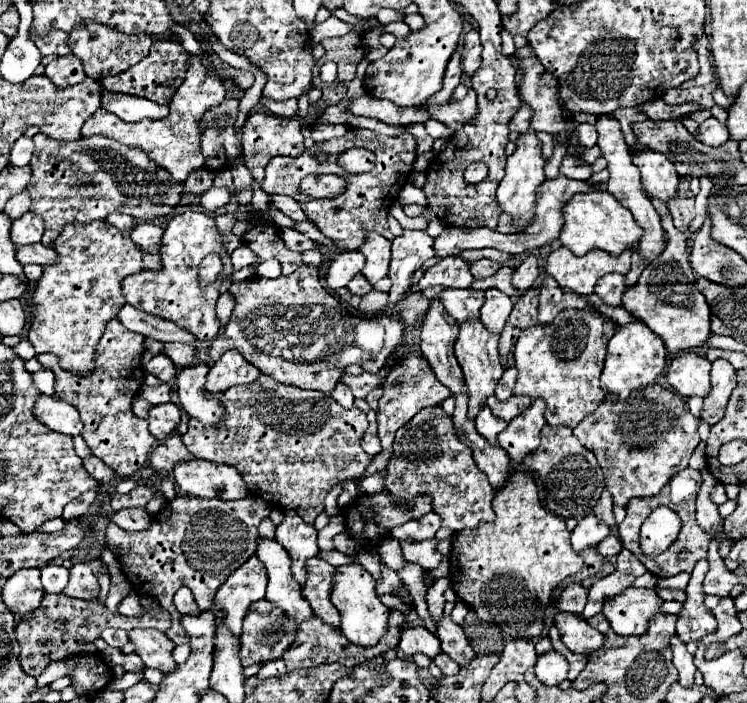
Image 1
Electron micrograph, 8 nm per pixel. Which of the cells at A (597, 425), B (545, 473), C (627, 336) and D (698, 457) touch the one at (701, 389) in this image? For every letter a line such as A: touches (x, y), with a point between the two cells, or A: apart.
A: touches (680, 394)
B: apart
C: touches (666, 365)
D: apart

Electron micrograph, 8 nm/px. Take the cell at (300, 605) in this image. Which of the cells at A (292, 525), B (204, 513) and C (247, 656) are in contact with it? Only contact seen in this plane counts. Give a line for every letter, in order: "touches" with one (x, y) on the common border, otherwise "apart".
A: touches (290, 560)
B: touches (256, 545)
C: touches (282, 610)

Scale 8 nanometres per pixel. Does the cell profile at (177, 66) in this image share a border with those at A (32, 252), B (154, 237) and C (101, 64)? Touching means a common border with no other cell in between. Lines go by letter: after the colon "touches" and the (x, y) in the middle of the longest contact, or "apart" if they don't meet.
A: apart
B: apart
C: touches (132, 65)

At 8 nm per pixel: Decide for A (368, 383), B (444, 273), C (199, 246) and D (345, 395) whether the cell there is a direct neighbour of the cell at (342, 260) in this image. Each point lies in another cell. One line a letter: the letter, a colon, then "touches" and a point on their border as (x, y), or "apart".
A: apart
B: apart
C: apart
D: apart

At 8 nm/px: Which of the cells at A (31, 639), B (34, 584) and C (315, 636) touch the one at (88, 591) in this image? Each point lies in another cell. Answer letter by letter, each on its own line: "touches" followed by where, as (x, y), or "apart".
A: touches (78, 597)
B: apart
C: apart

